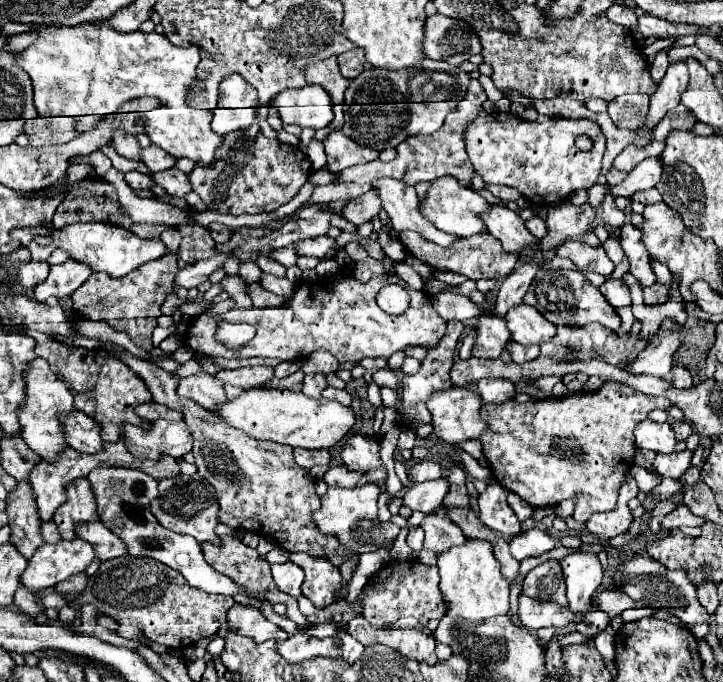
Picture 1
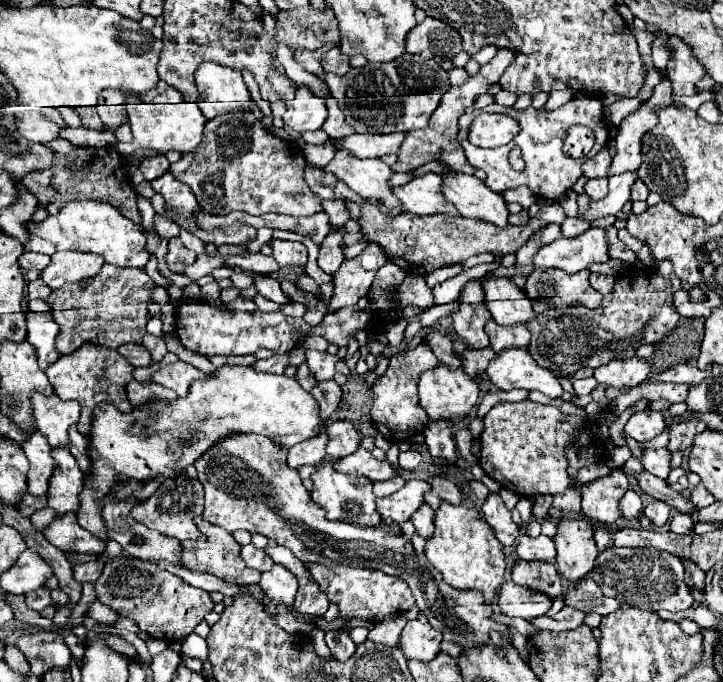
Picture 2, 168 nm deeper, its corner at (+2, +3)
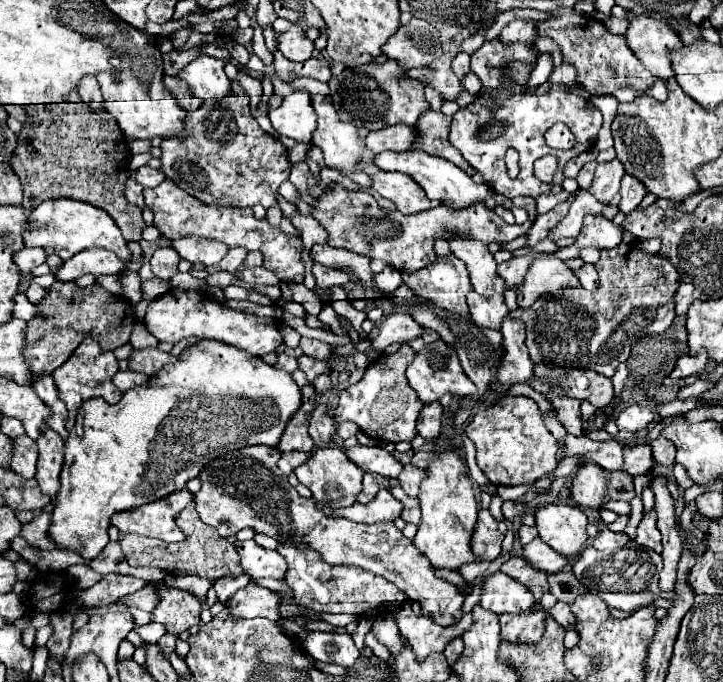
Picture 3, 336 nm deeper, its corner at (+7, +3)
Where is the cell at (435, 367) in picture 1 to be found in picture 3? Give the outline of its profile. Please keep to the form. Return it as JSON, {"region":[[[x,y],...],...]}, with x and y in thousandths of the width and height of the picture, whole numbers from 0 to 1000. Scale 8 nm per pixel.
{"region":[[[556,504],[556,510],[542,519],[542,522],[526,522],[517,534],[506,540],[503,554],[481,566],[470,578],[470,589],[465,598],[465,619],[492,619],[501,633],[506,633],[517,645],[531,645],[531,648],[567,648],[578,633],[575,633],[575,616],[584,601],[584,592],[567,563],[562,560],[562,537],[573,528],[573,513],[564,504]]]}

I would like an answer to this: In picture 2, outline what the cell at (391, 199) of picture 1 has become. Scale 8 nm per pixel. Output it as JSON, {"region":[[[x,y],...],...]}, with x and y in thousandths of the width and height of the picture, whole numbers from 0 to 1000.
{"region":[[[466,208],[461,211],[461,217],[461,235],[444,249],[463,255],[505,293],[527,290],[533,305],[538,308],[544,308],[552,299],[552,293],[544,287],[544,276],[538,273],[538,258],[544,255],[544,249],[533,238],[527,238],[527,232],[499,235],[488,229],[483,220],[472,217]]]}

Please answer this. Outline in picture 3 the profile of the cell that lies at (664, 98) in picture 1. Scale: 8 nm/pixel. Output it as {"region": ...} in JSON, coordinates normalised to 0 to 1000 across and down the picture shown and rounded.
{"region":[[[855,232],[827,240],[824,255],[822,255],[822,267],[816,273],[816,284],[822,284],[830,296],[841,299],[846,293],[846,287],[858,279],[858,264],[866,255],[860,238],[855,238]]]}

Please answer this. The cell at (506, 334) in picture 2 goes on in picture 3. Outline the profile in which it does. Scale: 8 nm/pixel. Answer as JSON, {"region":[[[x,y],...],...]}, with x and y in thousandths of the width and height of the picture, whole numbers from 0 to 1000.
{"region":[[[658,428],[647,431],[647,449],[650,449],[650,463],[658,478],[678,481],[678,484],[692,484],[694,466],[703,460],[703,449],[697,446],[697,437],[692,431],[669,437],[661,434]]]}

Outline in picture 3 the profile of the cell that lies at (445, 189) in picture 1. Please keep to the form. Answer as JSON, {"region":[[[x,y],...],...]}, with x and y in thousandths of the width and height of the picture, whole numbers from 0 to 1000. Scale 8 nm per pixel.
{"region":[[[523,252],[515,258],[515,264],[515,276],[526,287],[542,293],[556,314],[575,314],[606,302],[606,296],[592,293],[589,284],[578,279],[578,270],[570,261],[562,261],[562,255]]]}

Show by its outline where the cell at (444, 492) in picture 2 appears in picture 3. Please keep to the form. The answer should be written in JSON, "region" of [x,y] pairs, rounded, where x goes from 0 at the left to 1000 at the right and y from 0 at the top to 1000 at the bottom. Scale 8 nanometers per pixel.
{"region":[[[570,680],[559,683],[559,689],[553,692],[550,704],[553,704],[553,713],[559,716],[559,721],[570,730],[578,730],[578,718],[581,718],[581,710],[584,704],[589,701],[589,692],[584,686],[575,686]]]}

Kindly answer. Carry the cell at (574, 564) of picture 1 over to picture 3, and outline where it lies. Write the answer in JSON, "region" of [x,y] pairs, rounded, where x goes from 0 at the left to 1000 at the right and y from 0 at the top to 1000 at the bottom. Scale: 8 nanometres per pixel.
{"region":[[[758,739],[741,748],[741,774],[747,789],[783,818],[797,818],[811,804],[811,754],[799,742]]]}

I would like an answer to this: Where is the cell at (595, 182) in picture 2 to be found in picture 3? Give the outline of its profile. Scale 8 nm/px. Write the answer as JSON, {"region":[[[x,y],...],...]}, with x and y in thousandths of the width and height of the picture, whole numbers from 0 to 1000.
{"region":[[[813,238],[805,249],[802,249],[802,255],[799,255],[799,270],[802,270],[802,276],[805,279],[813,279],[816,276],[816,270],[819,270],[819,258],[822,258],[822,246],[824,246],[824,238]]]}

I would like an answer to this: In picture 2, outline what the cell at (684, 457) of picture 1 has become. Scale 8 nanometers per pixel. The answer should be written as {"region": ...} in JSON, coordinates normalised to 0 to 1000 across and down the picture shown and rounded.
{"region":[[[914,657],[914,660],[892,660],[889,672],[887,672],[887,680],[889,680],[892,689],[898,689],[900,695],[920,704],[925,689],[928,689],[925,674],[928,674],[928,663],[920,660],[920,657]]]}

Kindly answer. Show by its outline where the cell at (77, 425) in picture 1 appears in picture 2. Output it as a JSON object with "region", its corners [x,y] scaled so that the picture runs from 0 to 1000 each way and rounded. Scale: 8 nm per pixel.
{"region":[[[43,578],[43,598],[51,633],[57,633],[73,657],[93,654],[93,628],[109,619],[109,589],[90,589],[79,581]]]}

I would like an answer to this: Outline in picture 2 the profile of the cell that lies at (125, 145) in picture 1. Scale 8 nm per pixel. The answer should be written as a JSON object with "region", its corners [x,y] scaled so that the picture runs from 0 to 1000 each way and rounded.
{"region":[[[134,155],[134,164],[151,191],[159,191],[176,173],[173,155]]]}

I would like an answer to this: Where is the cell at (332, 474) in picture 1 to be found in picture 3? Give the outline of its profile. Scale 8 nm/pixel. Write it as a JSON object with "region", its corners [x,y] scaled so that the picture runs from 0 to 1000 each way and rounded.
{"region":[[[492,651],[490,657],[481,657],[479,660],[479,669],[492,680],[498,683],[501,689],[512,692],[512,695],[520,695],[520,698],[531,698],[531,701],[548,701],[556,686],[553,686],[553,677],[534,660],[528,660],[526,654],[501,654],[501,651]]]}

